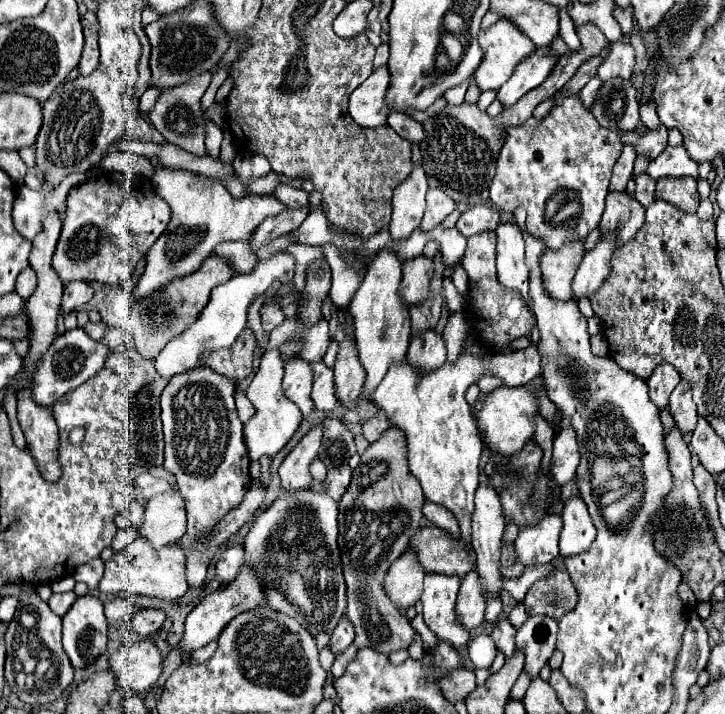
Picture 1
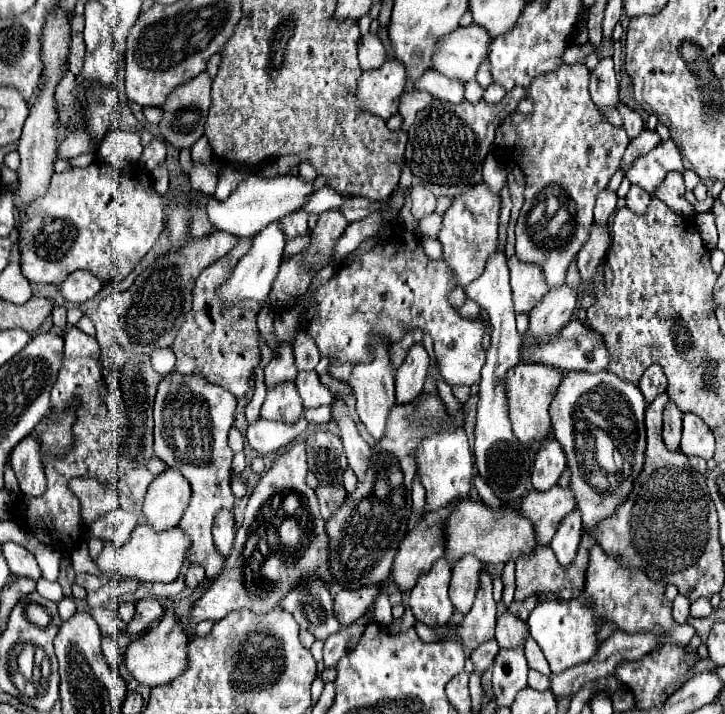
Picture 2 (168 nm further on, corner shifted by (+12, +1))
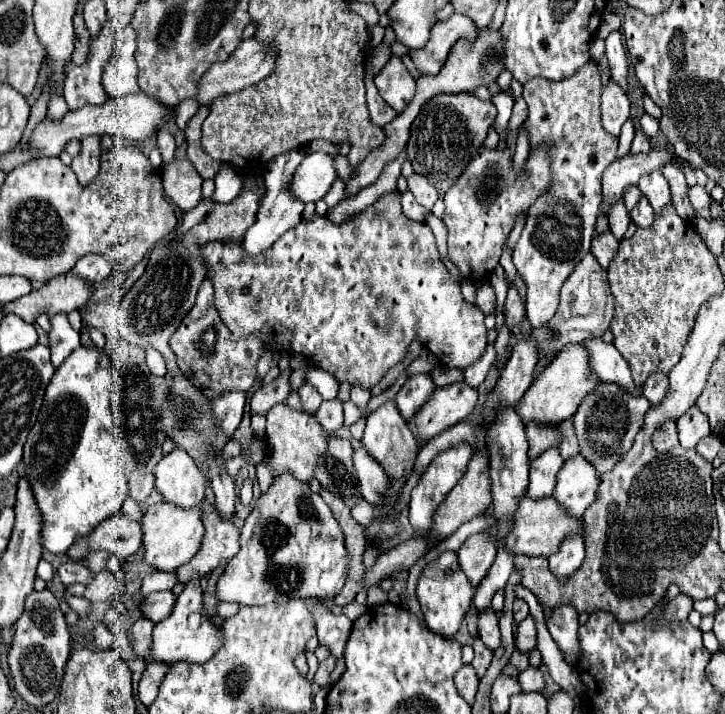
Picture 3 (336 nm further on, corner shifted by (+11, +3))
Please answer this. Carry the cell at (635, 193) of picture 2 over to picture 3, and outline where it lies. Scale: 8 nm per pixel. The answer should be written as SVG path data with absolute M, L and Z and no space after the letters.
M643 196L641 200L639 200L639 204L631 210L631 218L633 218L633 222L639 226L639 228L649 228L651 224L653 224L653 220L655 220L655 214L653 214L653 208L651 208L651 204L649 204L649 200Z

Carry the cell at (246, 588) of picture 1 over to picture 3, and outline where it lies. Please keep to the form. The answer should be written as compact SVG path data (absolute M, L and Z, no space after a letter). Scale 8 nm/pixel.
M289 472L277 476L271 488L259 498L241 530L241 550L227 562L217 582L221 602L239 604L283 604L293 598L335 598L349 568L343 530L329 506L307 484L297 482Z

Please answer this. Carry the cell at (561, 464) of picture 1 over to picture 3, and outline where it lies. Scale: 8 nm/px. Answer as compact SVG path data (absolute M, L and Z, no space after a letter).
M549 448L529 464L529 490L527 496L533 500L541 500L553 496L555 492L555 476L563 466L563 458L559 448Z

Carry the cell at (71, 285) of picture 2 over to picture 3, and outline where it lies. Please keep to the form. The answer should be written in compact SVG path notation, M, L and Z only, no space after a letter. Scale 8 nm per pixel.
M87 254L81 260L77 260L77 264L75 264L77 276L81 276L83 280L87 280L91 284L103 282L109 276L111 268L113 268L111 260L101 254Z

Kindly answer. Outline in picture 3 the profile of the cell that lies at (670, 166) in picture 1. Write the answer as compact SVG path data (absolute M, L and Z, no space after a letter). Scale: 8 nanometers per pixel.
M661 170L651 172L649 176L643 176L637 186L647 196L647 200L651 202L655 214L661 214L671 204L671 190L669 190L669 184L663 178Z

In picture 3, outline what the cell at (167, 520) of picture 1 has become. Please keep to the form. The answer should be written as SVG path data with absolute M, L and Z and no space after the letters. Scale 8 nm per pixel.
M173 448L155 466L155 488L161 492L163 500L181 504L183 508L203 502L205 484L207 476L181 448Z

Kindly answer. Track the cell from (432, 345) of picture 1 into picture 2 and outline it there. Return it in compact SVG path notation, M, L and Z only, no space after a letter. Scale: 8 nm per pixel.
M414 344L396 370L396 404L408 404L422 392L426 370L430 366L430 356L422 344Z

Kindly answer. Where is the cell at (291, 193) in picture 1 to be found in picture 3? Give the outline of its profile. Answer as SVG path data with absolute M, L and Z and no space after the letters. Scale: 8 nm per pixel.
M411 192L401 194L401 206L403 206L405 216L409 216L409 218L413 218L413 220L417 220L417 222L423 222L423 220L431 214L427 208L423 208L421 204L415 202L415 198L413 198Z

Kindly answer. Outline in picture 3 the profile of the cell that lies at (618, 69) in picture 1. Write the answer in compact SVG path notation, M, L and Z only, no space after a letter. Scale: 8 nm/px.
M609 82L609 86L603 88L601 96L601 124L611 136L619 136L621 126L629 118L629 98L627 94L617 88L617 84Z

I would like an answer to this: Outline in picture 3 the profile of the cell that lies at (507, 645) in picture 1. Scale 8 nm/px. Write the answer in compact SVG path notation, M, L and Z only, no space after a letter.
M475 638L475 642L473 642L473 650L475 650L475 658L473 658L473 668L475 668L477 676L479 676L479 678L483 678L483 674L487 672L489 664L491 664L493 652L489 652L489 648L485 648L485 646L481 644L481 640L479 640L479 638Z

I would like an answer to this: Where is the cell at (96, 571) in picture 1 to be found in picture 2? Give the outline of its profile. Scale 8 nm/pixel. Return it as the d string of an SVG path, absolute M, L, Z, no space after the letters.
M76 574L76 584L80 584L84 590L98 590L102 586L100 578L94 574Z

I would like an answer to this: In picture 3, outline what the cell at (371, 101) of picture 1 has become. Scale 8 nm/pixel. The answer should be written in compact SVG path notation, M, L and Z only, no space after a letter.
M391 56L391 60L385 64L385 68L375 76L375 86L381 94L381 98L397 112L401 114L405 106L411 102L415 94L415 78L409 74L409 70L403 66L401 58Z

